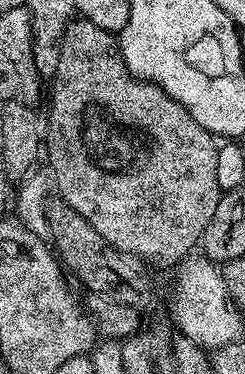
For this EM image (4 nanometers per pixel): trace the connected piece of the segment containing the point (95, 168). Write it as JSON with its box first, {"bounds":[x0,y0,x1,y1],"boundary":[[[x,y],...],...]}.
{"bounds":[42,17,222,263],"boundary":[[[77,17],[66,28],[58,52],[58,72],[54,72],[50,86],[52,86],[52,99],[48,102],[46,133],[43,135],[42,142],[46,147],[46,162],[48,158],[49,166],[47,169],[54,179],[55,193],[57,190],[60,193],[57,195],[63,202],[70,204],[70,208],[74,208],[78,216],[86,219],[90,228],[94,228],[94,232],[102,236],[102,240],[106,240],[113,248],[124,254],[139,256],[144,260],[161,258],[164,262],[177,261],[176,263],[189,257],[195,251],[192,249],[195,246],[197,248],[201,243],[206,226],[210,224],[222,195],[218,188],[218,142],[214,135],[206,128],[202,128],[202,124],[198,124],[198,120],[194,120],[194,116],[190,116],[190,112],[186,112],[186,108],[182,108],[182,104],[178,104],[178,100],[170,97],[160,86],[133,76],[130,68],[126,68],[124,63],[117,35],[106,28],[98,28],[98,24],[90,24],[90,20],[85,18]]]}

